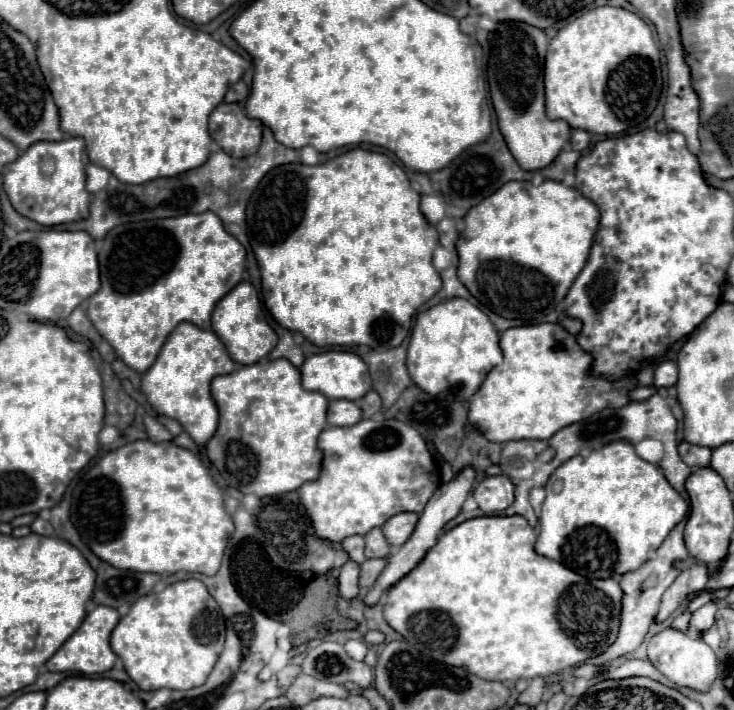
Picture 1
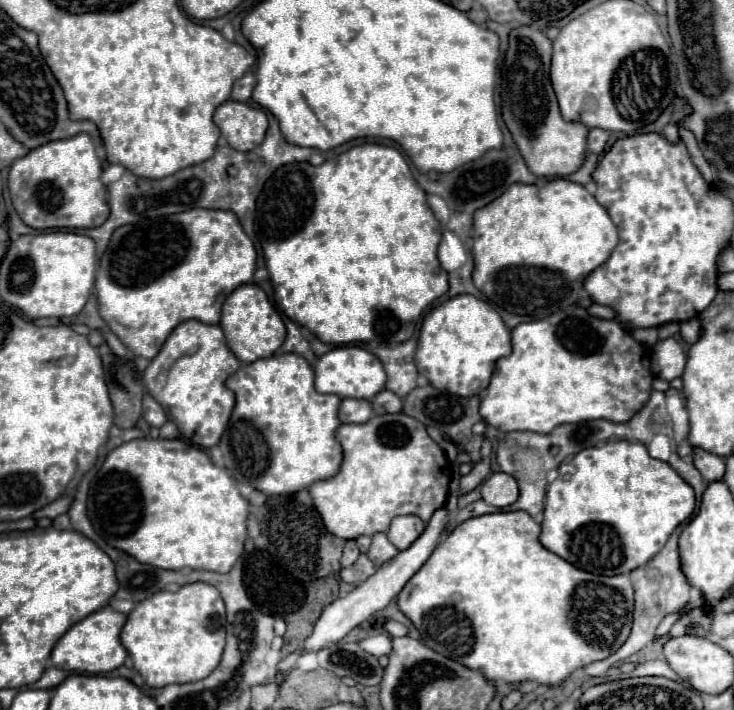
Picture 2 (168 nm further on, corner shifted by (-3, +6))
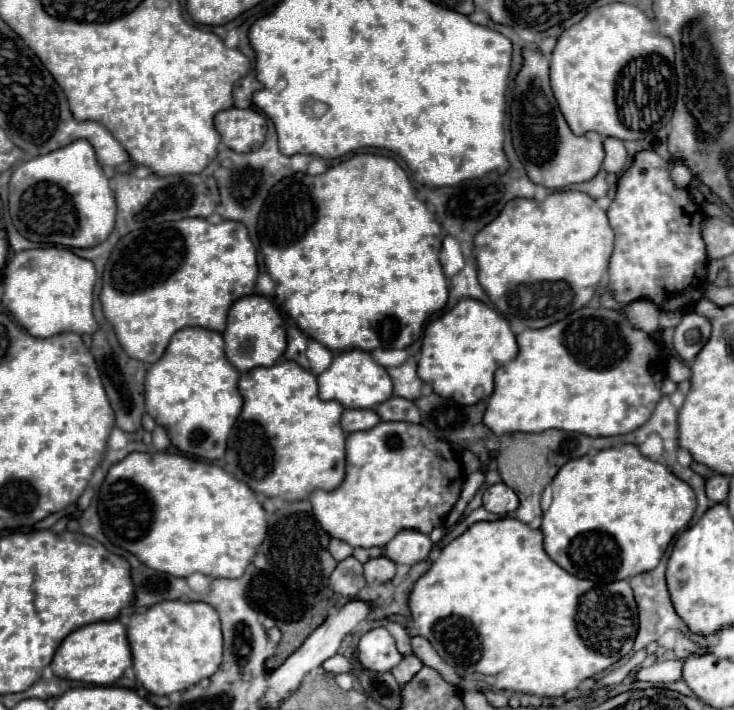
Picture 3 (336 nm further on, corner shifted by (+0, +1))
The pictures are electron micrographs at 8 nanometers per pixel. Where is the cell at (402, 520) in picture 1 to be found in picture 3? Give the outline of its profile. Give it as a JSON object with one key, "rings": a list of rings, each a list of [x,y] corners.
{"rings":[[[402,529],[384,547],[384,553],[394,563],[414,565],[414,563],[422,561],[430,553],[430,547],[432,547],[432,543],[430,543],[426,533],[420,533],[416,529]]]}

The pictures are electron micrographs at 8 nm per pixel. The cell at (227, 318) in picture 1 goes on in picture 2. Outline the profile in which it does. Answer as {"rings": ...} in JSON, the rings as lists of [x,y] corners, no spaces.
{"rings":[[[243,284],[235,292],[231,292],[231,296],[223,304],[219,326],[223,328],[231,352],[245,364],[273,356],[285,340],[285,324],[275,306],[269,302],[267,294],[257,284]]]}

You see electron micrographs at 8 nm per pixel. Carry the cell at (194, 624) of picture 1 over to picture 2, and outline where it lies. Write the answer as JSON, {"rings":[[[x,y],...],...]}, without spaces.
{"rings":[[[195,582],[181,586],[179,592],[157,592],[139,602],[127,616],[121,642],[127,648],[135,670],[151,688],[187,684],[207,678],[225,648],[225,606],[219,590],[211,584]]]}

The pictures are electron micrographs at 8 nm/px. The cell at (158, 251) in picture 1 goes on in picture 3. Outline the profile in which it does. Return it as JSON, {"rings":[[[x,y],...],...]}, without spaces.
{"rings":[[[180,219],[170,223],[160,223],[150,229],[138,229],[124,235],[102,275],[102,311],[104,317],[110,321],[122,349],[132,357],[144,363],[156,363],[164,349],[170,343],[170,337],[184,327],[204,327],[212,331],[224,331],[226,327],[226,313],[230,305],[250,295],[258,277],[256,265],[256,249],[248,237],[248,229],[238,221],[222,221],[210,223],[206,219]]]}

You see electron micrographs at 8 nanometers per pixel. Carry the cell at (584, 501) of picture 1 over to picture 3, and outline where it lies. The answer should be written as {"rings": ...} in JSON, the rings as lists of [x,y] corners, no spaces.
{"rings":[[[636,445],[602,449],[594,455],[568,461],[560,467],[550,487],[554,497],[540,527],[544,533],[544,551],[568,573],[598,583],[612,583],[652,571],[674,535],[688,527],[696,509],[692,487],[680,481],[666,465],[644,457]]]}

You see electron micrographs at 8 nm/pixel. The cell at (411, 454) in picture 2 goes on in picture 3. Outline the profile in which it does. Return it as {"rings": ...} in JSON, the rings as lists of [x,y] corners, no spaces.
{"rings":[[[378,423],[370,431],[356,431],[346,437],[346,477],[334,491],[314,491],[310,503],[322,529],[352,547],[384,547],[400,529],[430,533],[442,525],[458,501],[464,471],[450,445],[432,437],[428,429],[412,423]]]}

